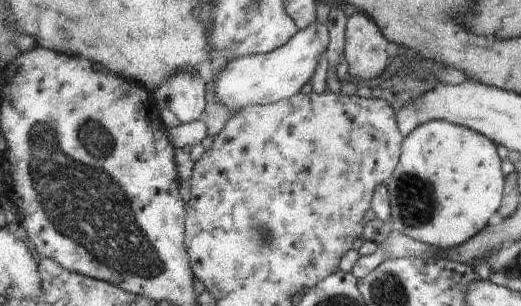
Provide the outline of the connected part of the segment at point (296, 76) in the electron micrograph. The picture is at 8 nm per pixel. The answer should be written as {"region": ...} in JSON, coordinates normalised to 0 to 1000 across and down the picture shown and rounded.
{"region":[[[605,69],[593,92],[572,98],[551,144],[528,167],[443,190],[411,255],[413,327],[445,363],[457,363],[478,343],[511,343],[559,320],[601,248],[605,216],[631,137],[635,111],[624,75]]]}

